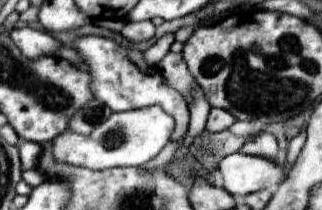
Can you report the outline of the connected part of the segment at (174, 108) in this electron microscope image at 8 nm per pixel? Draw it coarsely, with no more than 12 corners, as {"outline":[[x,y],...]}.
{"outline":[[101,36],[77,38],[97,100],[113,112],[161,106],[187,134],[183,96],[143,54]]}

